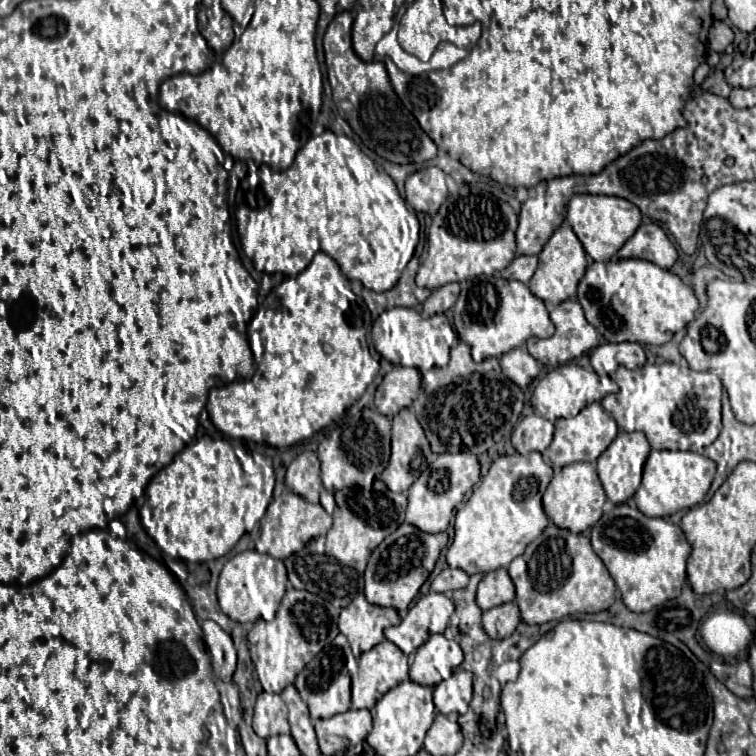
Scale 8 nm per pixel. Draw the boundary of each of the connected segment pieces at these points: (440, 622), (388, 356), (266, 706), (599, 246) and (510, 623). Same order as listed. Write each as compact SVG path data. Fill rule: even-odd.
M426 593L422 595L400 625L384 629L388 641L398 645L406 655L414 653L422 643L428 641L434 633L444 633L448 627L450 615L454 613L454 603L444 593Z
M394 307L394 309L384 311L374 321L371 341L374 349L380 353L380 357L390 361L392 365L416 367L418 371L428 371L436 367L436 359L448 359L448 351L450 351L452 341L456 341L456 335L444 315L434 315L434 317L424 319L414 309Z
M272 693L258 695L254 705L254 731L264 739L272 735L290 733L284 701L280 699L280 695L272 695Z
M574 195L568 203L566 219L594 261L610 261L642 223L640 209L634 203L608 195Z
M504 603L484 611L482 627L490 639L506 639L520 623L520 611L516 603Z

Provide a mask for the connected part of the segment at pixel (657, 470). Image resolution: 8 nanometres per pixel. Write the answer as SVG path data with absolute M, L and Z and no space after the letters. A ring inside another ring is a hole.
M652 451L644 463L642 483L634 495L638 509L648 517L670 517L680 509L690 509L704 501L712 479L716 473L716 463L712 459L692 453L692 451Z

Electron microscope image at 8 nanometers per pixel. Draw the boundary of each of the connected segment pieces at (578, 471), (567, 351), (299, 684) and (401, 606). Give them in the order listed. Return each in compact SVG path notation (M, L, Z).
M572 463L572 465L562 467L552 477L542 497L544 513L548 515L548 519L552 519L556 527L568 529L572 533L584 533L586 529L590 529L600 519L604 503L606 503L606 493L600 485L600 479L592 463Z
M568 299L564 303L560 303L552 313L550 313L550 319L556 327L556 333L548 339L530 339L528 341L528 353L548 365L548 367L556 367L556 365L564 365L576 357L580 357L582 353L594 349L598 345L598 337L596 337L596 329L586 321L584 317L584 309L580 307L580 303L576 299Z
M334 645L324 647L324 651L320 651L320 655L316 655L316 659L312 659L312 663L298 673L294 685L300 697L306 701L312 719L328 719L350 709L350 675L344 655Z
M402 523L392 535L388 535L370 555L368 567L364 571L364 595L368 603L380 607L392 607L400 617L406 615L410 601L416 597L418 589L424 585L434 569L440 551L448 543L448 533L422 533L420 529Z

